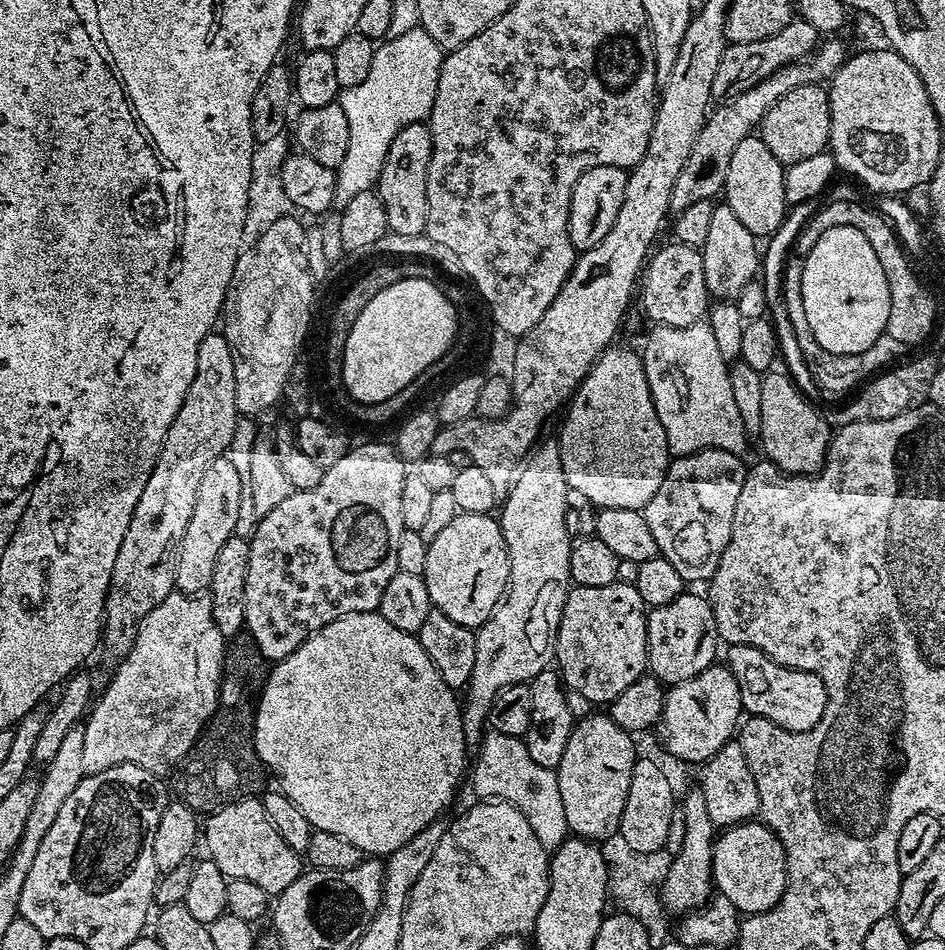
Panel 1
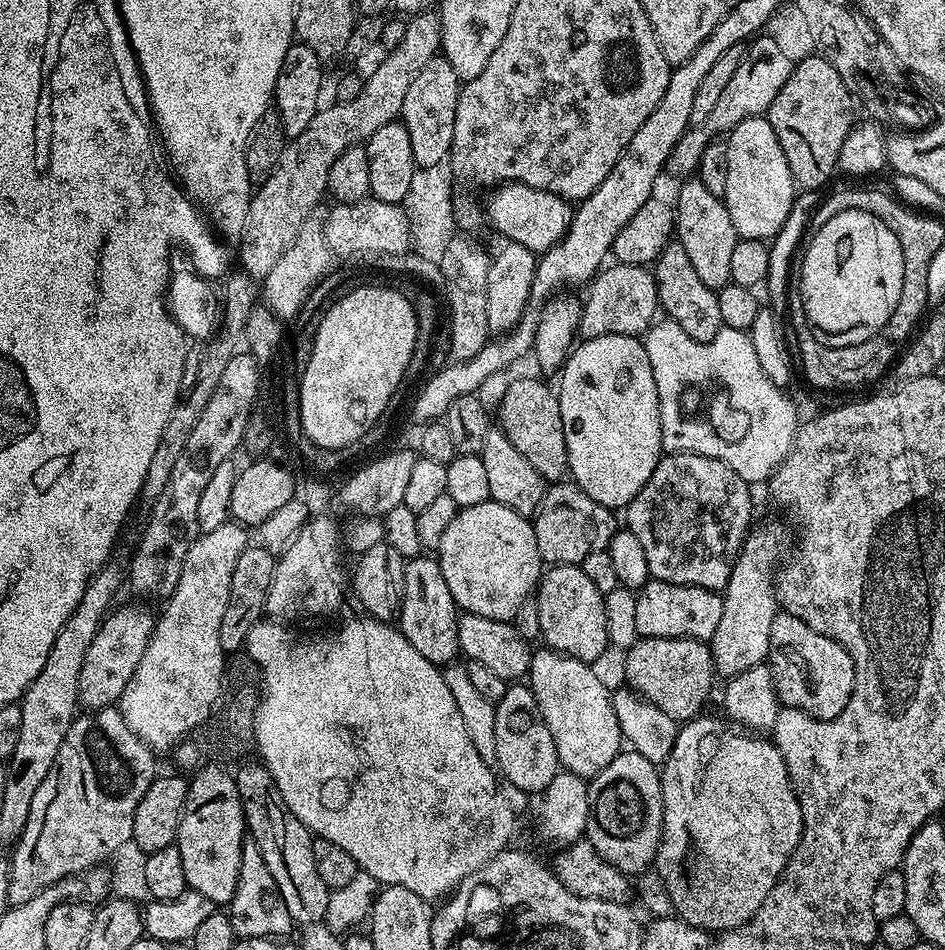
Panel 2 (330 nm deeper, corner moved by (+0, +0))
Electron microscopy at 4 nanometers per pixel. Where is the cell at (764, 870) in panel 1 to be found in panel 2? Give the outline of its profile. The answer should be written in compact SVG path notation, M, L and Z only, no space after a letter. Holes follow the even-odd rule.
M708 714L687 721L679 729L677 746L662 768L667 831L688 835L686 877L691 889L691 903L696 904L709 929L719 930L740 928L761 915L762 909L773 899L772 891L780 875L787 868L789 871L790 861L797 855L800 838L804 835L800 803L792 788L786 762L775 743L771 739L763 740L760 737L763 735L749 734L728 724L711 720Z

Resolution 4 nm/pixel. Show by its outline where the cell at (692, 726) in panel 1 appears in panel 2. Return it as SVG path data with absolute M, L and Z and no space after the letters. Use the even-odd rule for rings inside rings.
M764 524L757 532L756 529L749 531L732 576L728 579L728 587L723 589L722 622L718 622L718 630L710 641L712 657L721 677L740 676L769 659L772 650L771 630L778 611L774 573L781 563L779 560L780 534L774 525Z

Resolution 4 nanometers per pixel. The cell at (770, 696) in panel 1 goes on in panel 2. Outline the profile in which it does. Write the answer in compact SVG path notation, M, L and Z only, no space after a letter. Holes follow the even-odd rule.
M777 611L771 630L770 667L776 678L776 694L785 709L797 708L816 722L835 722L846 710L854 690L854 662L838 642L810 630L802 618Z

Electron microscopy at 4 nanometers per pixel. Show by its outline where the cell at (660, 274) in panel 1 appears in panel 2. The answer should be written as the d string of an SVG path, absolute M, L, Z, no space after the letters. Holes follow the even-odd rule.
M619 262L613 265L613 268L608 266L598 271L587 285L588 298L583 299L580 318L581 337L635 336L640 338L652 327L661 311L656 278L647 267Z

